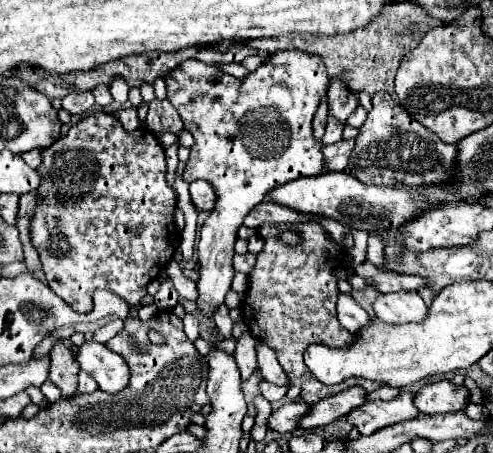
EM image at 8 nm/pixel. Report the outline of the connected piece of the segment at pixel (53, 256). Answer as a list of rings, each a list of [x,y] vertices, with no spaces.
[[[97,111],[71,125],[67,135],[41,151],[41,157],[43,161],[37,167],[41,185],[29,235],[43,263],[49,287],[77,313],[93,311],[93,293],[97,289],[119,295],[131,309],[141,309],[147,285],[159,277],[181,243],[181,233],[173,221],[175,191],[165,179],[167,163],[161,143],[149,129],[125,131],[113,115]]]

